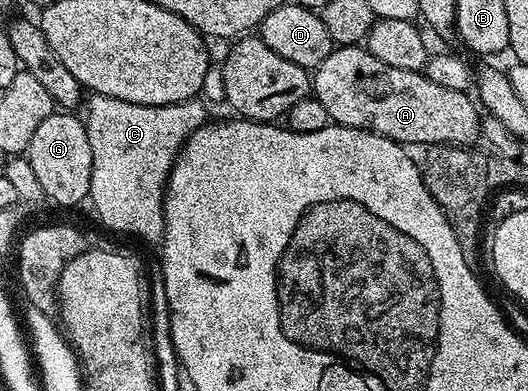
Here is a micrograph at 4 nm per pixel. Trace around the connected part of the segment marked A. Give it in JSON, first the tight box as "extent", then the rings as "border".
{"extent":[311,45,482,146],"border":[[[341,45],[333,48],[328,58],[311,74],[312,93],[326,107],[329,122],[351,129],[371,129],[391,141],[406,146],[410,143],[434,143],[435,145],[471,146],[482,133],[482,113],[477,102],[465,91],[450,91],[442,83],[434,83],[423,72],[402,71],[402,67],[390,67],[382,59],[374,59],[366,47]]]}

